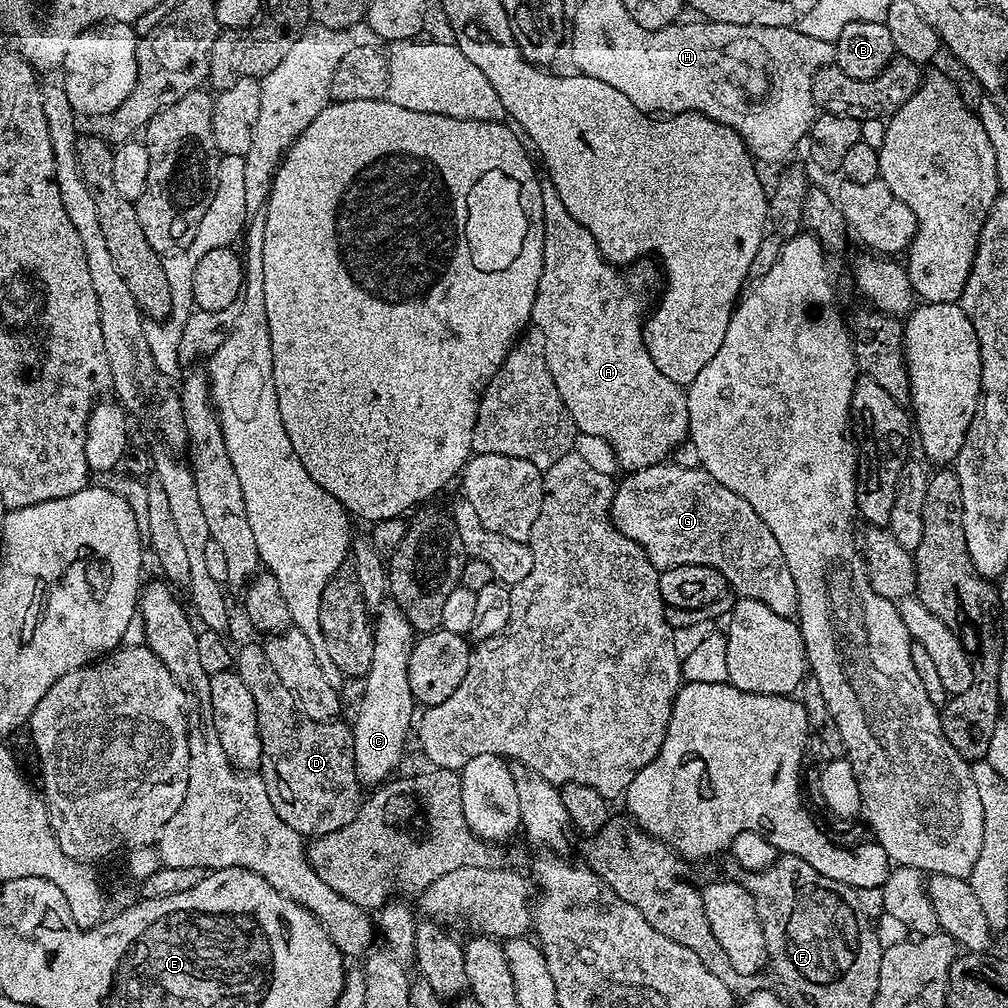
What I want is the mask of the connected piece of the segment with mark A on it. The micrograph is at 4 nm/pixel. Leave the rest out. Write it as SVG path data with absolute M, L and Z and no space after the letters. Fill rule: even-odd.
M541 179L540 193L544 207L544 261L542 262L542 278L538 282L538 290L532 307L531 323L539 327L545 335L545 358L550 376L554 380L554 386L557 387L558 394L561 395L561 400L577 429L586 434L594 434L607 442L614 450L617 465L621 469L635 470L663 464L673 455L675 449L688 440L688 411L686 410L688 398L681 385L670 382L670 378L666 378L662 370L652 368L652 360L648 360L648 352L644 350L644 344L640 344L640 332L636 332L636 312L640 312L640 304L636 304L636 292L640 292L640 288L624 288L624 280L620 280L616 272L601 263L584 226L572 217L572 212L566 210L566 206L562 206L562 198L558 198L558 190L554 190L551 180Z

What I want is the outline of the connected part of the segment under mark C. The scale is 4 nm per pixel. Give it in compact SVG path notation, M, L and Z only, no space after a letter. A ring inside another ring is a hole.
M385 599L375 615L372 637L374 658L370 662L367 676L362 680L364 693L360 696L356 724L351 725L356 776L364 786L379 786L395 773L392 771L399 766L400 759L404 756L404 743L408 740L408 731L411 728L413 731L414 728L414 701L408 673L408 656L412 653L414 629L395 600Z

